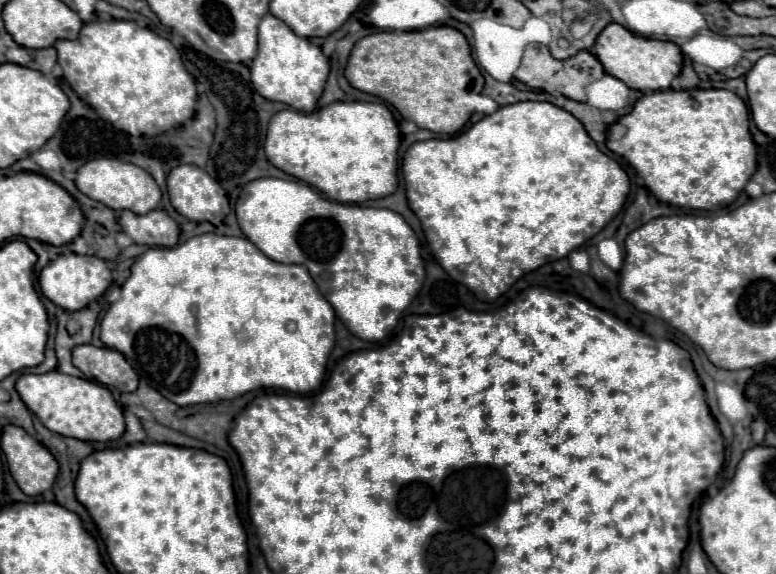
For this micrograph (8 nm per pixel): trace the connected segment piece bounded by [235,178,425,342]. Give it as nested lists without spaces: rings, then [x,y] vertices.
[[[257,178],[243,186],[235,204],[235,214],[241,232],[267,258],[283,264],[305,266],[317,282],[323,298],[333,306],[337,318],[361,340],[377,342],[388,336],[423,284],[425,270],[417,236],[401,214],[393,210],[331,202],[299,180]]]

